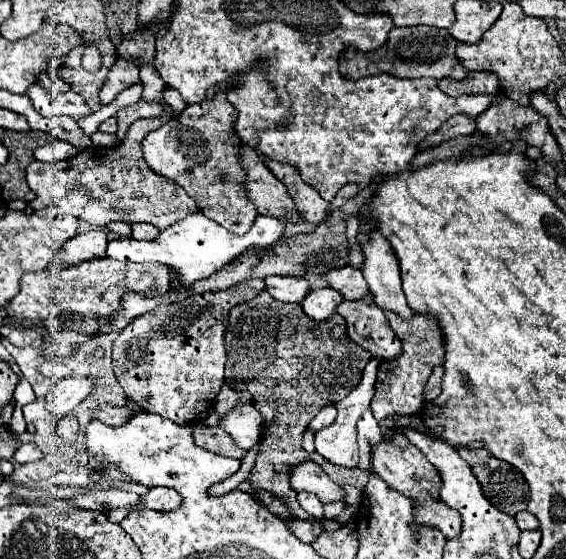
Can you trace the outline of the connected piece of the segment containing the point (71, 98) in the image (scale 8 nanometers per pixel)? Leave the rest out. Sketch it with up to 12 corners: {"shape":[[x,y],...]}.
{"shape":[[40,83],[26,89],[42,117],[90,115],[76,91],[50,93]]}

